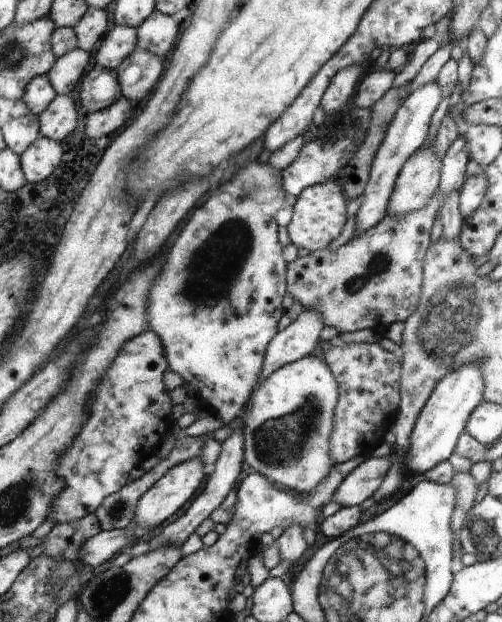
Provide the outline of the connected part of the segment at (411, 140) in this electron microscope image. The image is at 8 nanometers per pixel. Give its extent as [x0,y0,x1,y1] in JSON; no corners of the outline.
[354,81,442,237]

